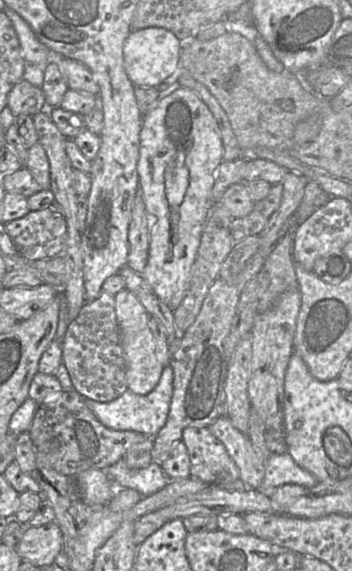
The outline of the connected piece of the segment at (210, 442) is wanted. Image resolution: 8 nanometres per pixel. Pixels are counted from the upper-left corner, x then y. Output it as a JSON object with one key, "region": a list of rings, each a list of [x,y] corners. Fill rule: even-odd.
{"region":[[[186,427],[181,442],[187,448],[193,478],[207,485],[225,485],[239,480],[238,467],[209,427]]]}

